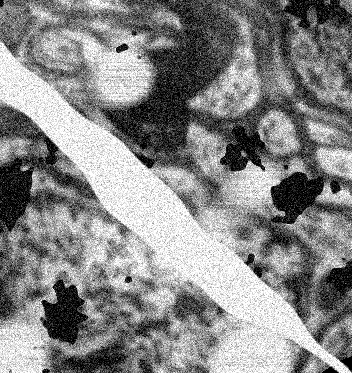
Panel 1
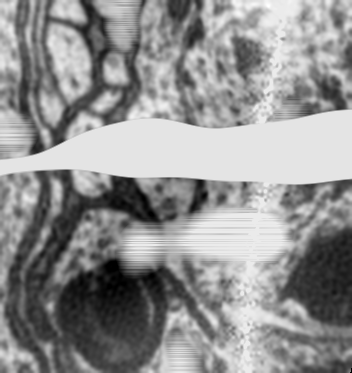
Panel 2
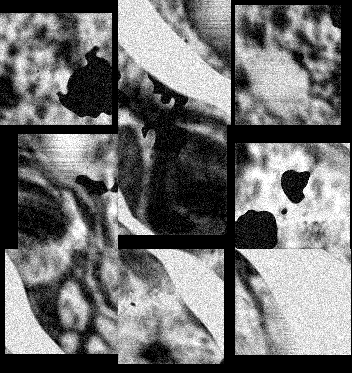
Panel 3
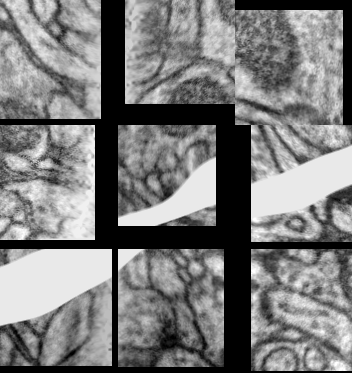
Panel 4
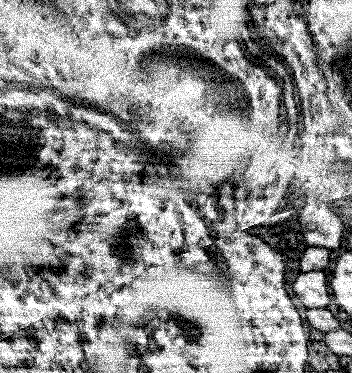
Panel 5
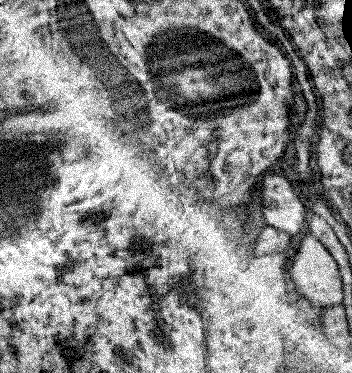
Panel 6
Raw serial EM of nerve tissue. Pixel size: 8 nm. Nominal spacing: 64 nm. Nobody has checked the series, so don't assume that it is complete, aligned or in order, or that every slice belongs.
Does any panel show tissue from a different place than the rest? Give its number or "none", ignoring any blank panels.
4

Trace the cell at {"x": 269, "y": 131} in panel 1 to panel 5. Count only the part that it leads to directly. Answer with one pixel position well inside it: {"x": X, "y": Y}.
{"x": 321, "y": 227}

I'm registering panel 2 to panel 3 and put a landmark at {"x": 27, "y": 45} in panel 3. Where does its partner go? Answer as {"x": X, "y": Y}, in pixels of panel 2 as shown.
{"x": 230, "y": 91}

